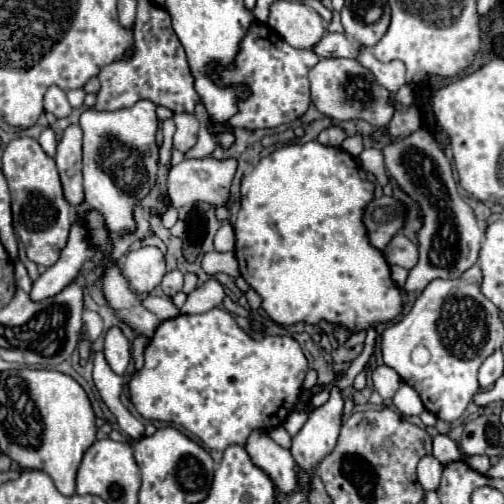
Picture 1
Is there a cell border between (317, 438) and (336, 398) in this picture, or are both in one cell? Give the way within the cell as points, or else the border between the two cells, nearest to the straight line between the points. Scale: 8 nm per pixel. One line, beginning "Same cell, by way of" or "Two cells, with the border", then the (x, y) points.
Same cell, by way of (327, 418)

